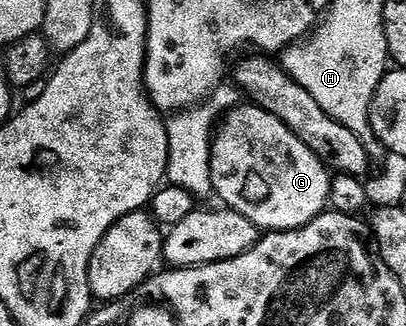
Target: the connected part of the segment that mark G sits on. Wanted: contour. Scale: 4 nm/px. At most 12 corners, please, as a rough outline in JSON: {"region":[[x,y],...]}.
{"region":[[268,107],[211,144],[213,191],[260,230],[326,211],[331,172]]}

